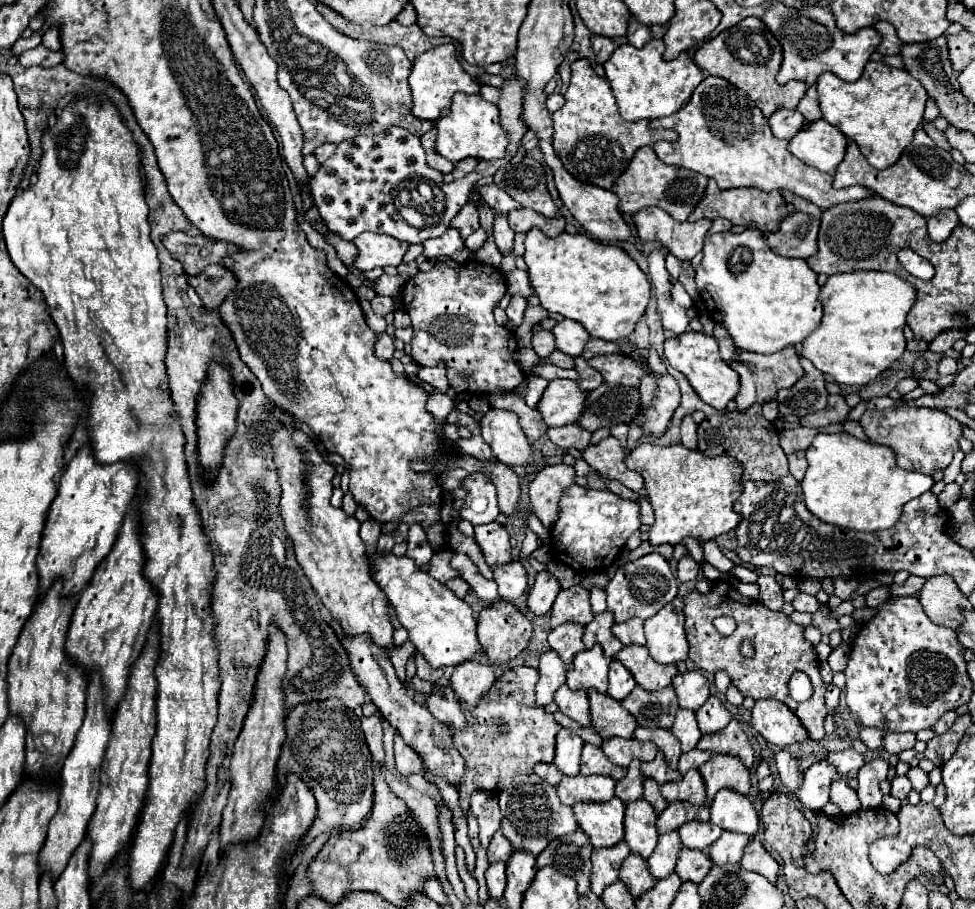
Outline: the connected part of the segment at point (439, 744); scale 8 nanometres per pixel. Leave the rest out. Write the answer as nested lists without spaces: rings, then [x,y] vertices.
[[[364,635],[344,637],[342,643],[350,655],[354,675],[358,675],[358,681],[366,687],[372,703],[378,707],[378,711],[384,715],[384,719],[388,719],[392,723],[392,727],[398,729],[404,743],[408,743],[422,757],[424,767],[430,773],[446,779],[450,785],[456,787],[456,783],[460,783],[464,773],[466,773],[466,763],[464,763],[464,757],[460,755],[460,751],[452,745],[454,741],[452,741],[450,727],[440,723],[424,705],[420,705],[418,701],[414,701],[408,695],[408,689],[398,681],[398,677],[392,669],[392,663],[390,663],[384,649],[376,647]]]

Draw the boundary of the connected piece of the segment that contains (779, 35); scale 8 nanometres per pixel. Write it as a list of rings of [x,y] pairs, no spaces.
[[[776,3],[766,11],[762,21],[784,47],[784,61],[776,77],[780,85],[794,79],[806,85],[816,85],[816,79],[826,71],[832,71],[844,81],[856,81],[862,77],[864,65],[870,61],[870,55],[882,41],[880,33],[874,27],[864,27],[852,35],[842,33],[834,23],[834,15],[822,7],[806,7],[792,15],[788,7]]]

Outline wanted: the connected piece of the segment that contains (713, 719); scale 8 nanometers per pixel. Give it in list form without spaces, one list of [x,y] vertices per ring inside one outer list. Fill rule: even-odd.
[[[710,695],[710,699],[696,711],[696,719],[702,733],[716,733],[732,721],[732,713],[718,697]]]

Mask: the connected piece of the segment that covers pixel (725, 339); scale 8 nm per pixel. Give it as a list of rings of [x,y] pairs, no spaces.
[[[716,325],[714,329],[714,337],[718,339],[718,345],[720,345],[720,357],[726,361],[726,363],[732,363],[732,359],[738,355],[738,347],[734,345],[732,337],[728,335],[728,331],[724,331],[724,327]]]

